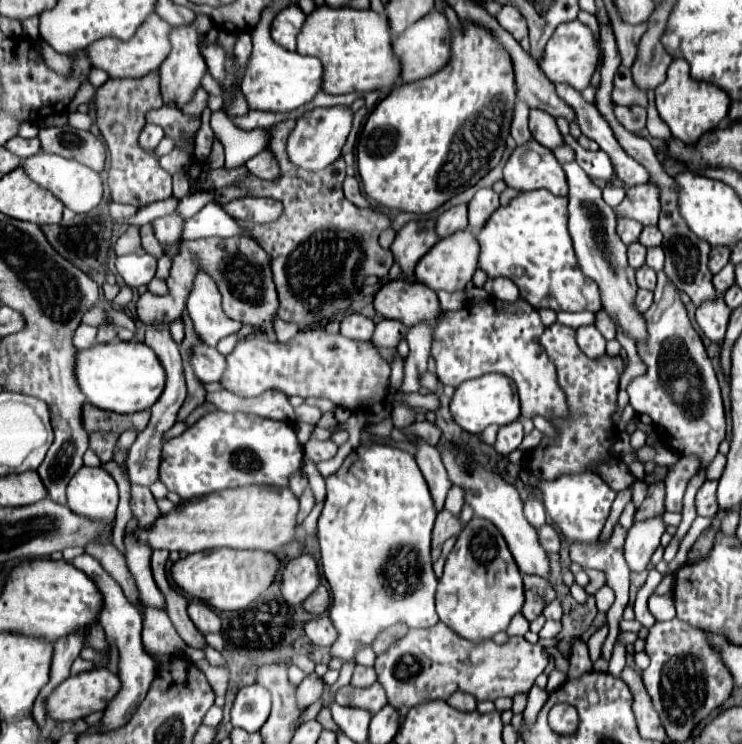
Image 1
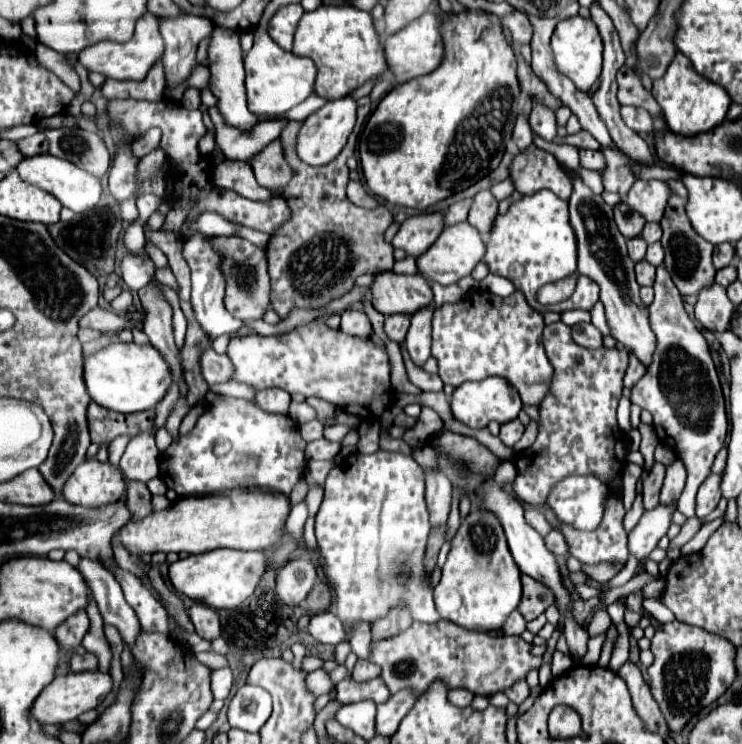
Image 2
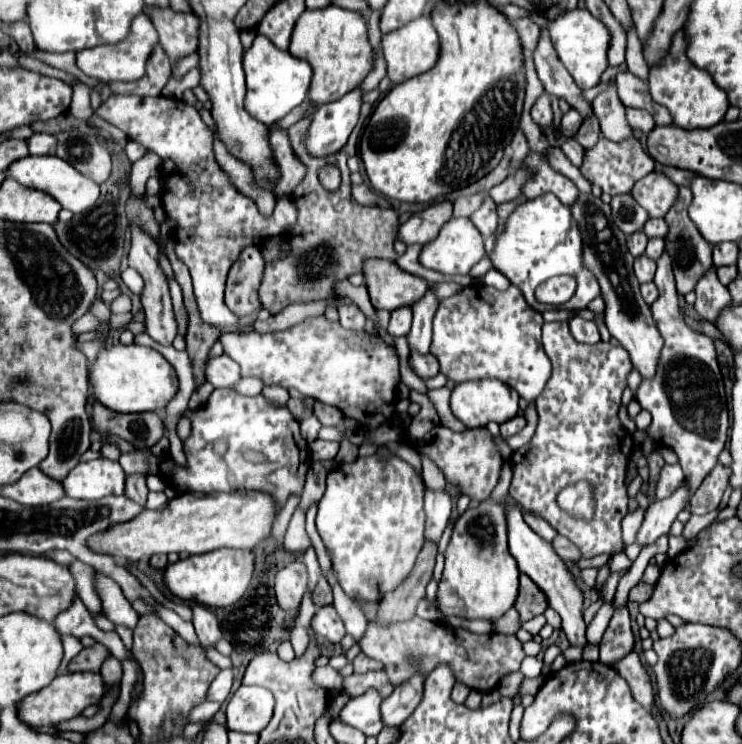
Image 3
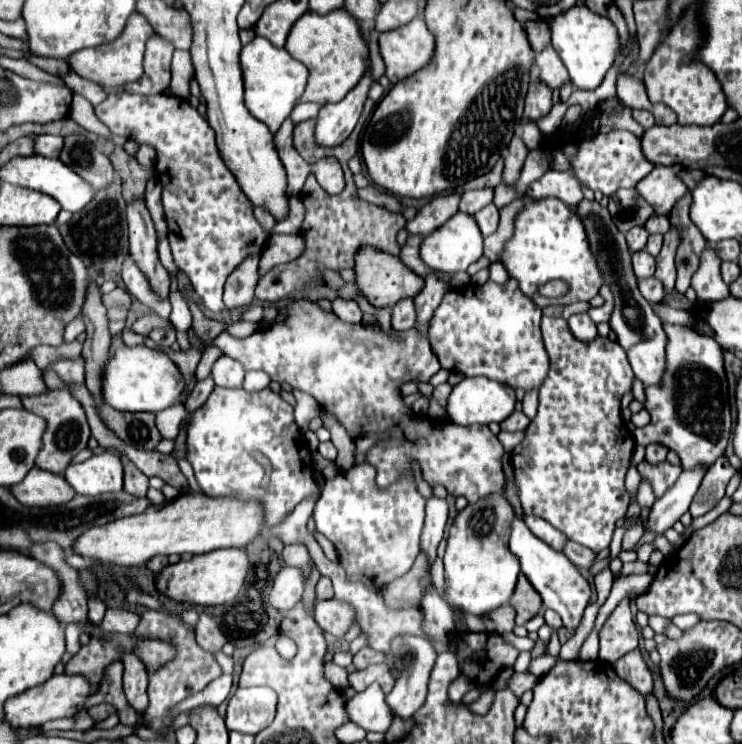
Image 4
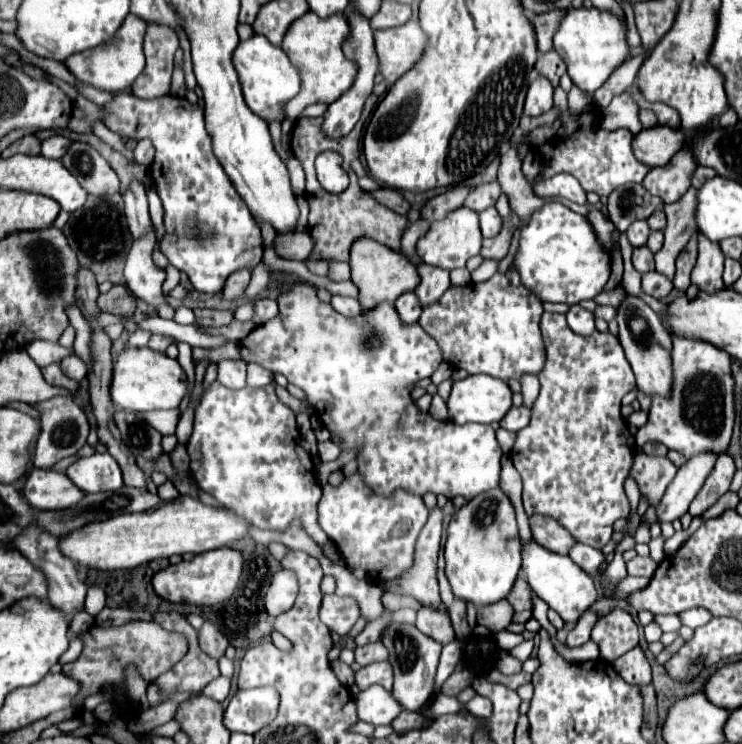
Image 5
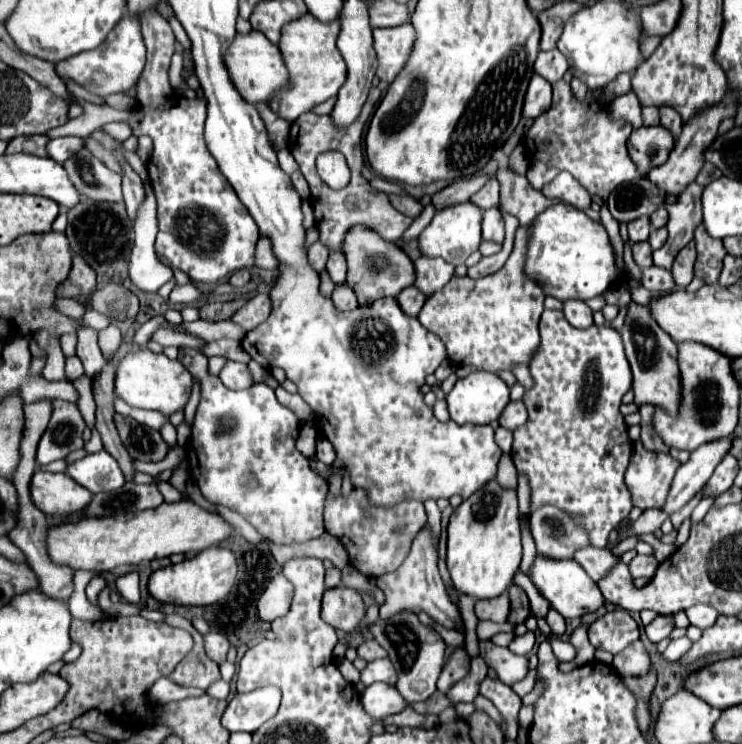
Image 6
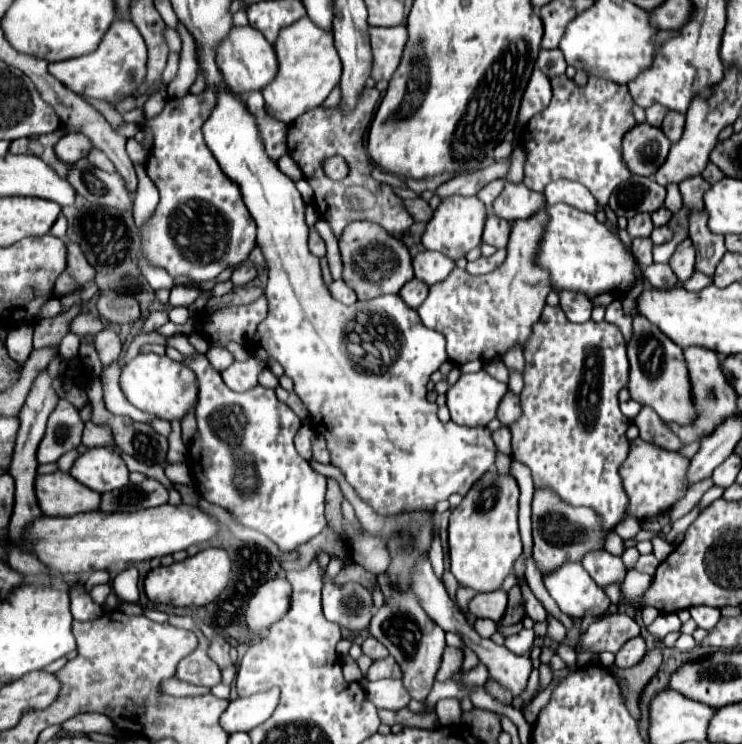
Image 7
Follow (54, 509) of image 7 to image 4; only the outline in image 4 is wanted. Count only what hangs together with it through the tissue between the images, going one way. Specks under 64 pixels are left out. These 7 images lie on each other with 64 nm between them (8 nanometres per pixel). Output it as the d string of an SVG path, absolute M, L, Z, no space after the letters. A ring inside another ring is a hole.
M32 468L22 482L10 486L12 494L24 502L24 506L56 506L72 500L76 496L66 484L64 476L56 476L52 472L44 472L40 468Z

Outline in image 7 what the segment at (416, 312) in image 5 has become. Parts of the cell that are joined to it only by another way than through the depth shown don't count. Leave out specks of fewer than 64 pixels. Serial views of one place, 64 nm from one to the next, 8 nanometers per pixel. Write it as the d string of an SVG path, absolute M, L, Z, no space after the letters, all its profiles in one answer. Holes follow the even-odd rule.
M410 280L410 282L406 282L404 284L404 288L400 290L400 298L406 302L406 306L408 308L412 308L412 310L418 310L420 308L420 304L426 300L426 296L428 296L428 286L424 284L424 282L420 282L420 280Z

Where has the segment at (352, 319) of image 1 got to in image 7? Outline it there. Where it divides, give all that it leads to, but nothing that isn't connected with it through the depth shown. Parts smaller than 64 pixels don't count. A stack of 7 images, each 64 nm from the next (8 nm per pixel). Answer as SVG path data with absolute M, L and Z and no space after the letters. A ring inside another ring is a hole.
M336 280L336 282L332 282L332 284L330 284L330 294L332 294L338 302L342 302L342 304L346 304L346 306L352 306L352 304L356 302L356 294L354 294L354 290L348 288L348 286L344 284L344 280Z

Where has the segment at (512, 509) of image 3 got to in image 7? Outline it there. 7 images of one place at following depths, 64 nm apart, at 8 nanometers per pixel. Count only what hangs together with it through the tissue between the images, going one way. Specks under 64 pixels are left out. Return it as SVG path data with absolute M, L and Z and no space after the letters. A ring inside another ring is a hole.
M566 562L564 566L542 574L542 582L558 608L570 618L582 618L588 614L604 614L610 608L610 600L600 586L588 576L580 562Z

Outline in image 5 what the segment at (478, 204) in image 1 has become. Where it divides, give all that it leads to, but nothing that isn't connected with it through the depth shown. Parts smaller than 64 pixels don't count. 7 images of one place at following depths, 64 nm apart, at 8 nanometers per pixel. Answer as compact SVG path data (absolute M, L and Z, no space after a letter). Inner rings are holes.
M494 206L482 210L478 216L480 216L480 228L482 228L482 236L484 236L484 238L492 238L492 236L496 236L496 234L500 232L502 218L500 218L500 214L496 212Z

